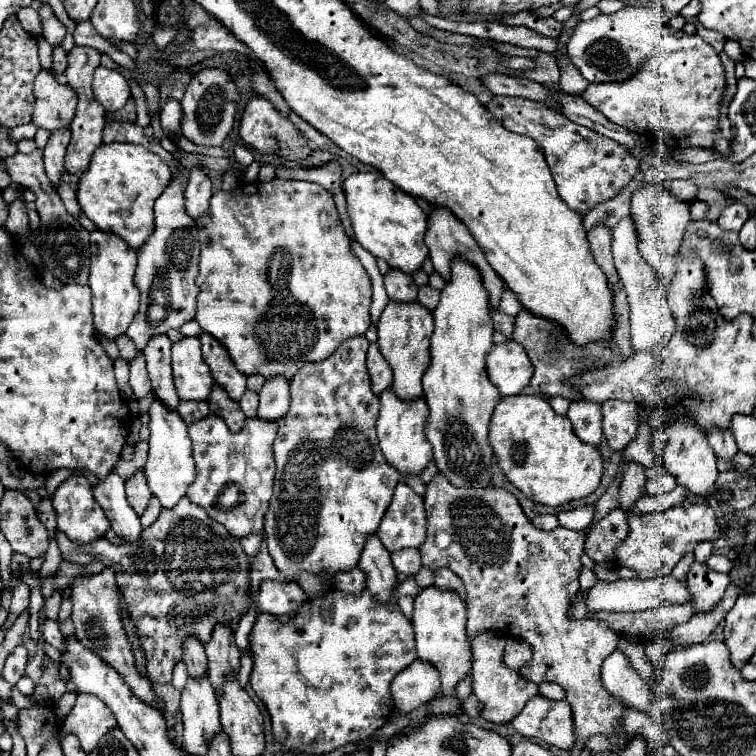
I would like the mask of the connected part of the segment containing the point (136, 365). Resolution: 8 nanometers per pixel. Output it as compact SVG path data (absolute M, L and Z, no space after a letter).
M139 355L139 357L135 357L131 361L129 385L133 389L133 397L137 397L137 399L141 399L141 397L151 393L151 381L149 381L149 375L147 375L147 367L145 367L143 355Z

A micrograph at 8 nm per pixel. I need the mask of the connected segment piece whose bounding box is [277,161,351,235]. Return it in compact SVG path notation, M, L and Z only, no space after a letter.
M329 161L321 167L279 167L277 169L277 177L281 179L303 179L303 181L311 181L311 183L319 183L321 187L325 187L335 201L335 207L339 211L339 219L347 231L347 235L351 235L351 223L347 219L347 209L343 203L343 189L341 189L341 165L337 161Z

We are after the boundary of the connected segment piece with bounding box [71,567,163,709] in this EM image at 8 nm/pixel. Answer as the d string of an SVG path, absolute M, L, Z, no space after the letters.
M105 567L99 575L89 577L89 579L79 579L73 583L73 623L75 623L75 635L79 635L79 639L83 639L83 643L87 643L87 647L91 647L91 651L95 651L101 659L107 659L121 675L123 679L127 679L127 683L131 683L131 691L135 691L135 695L139 695L139 699L145 699L145 703L151 703L155 709L163 709L161 701L157 699L153 685L139 677L135 671L135 659L131 655L131 645L127 643L127 637L123 635L123 627L121 627L121 619L119 619L119 599L121 599L121 591L115 583L115 573Z

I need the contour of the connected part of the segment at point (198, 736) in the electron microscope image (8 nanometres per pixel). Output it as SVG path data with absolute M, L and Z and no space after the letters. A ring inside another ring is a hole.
M209 675L189 677L181 691L181 713L183 713L183 749L189 755L203 755L207 743L221 729L219 703L211 689Z

